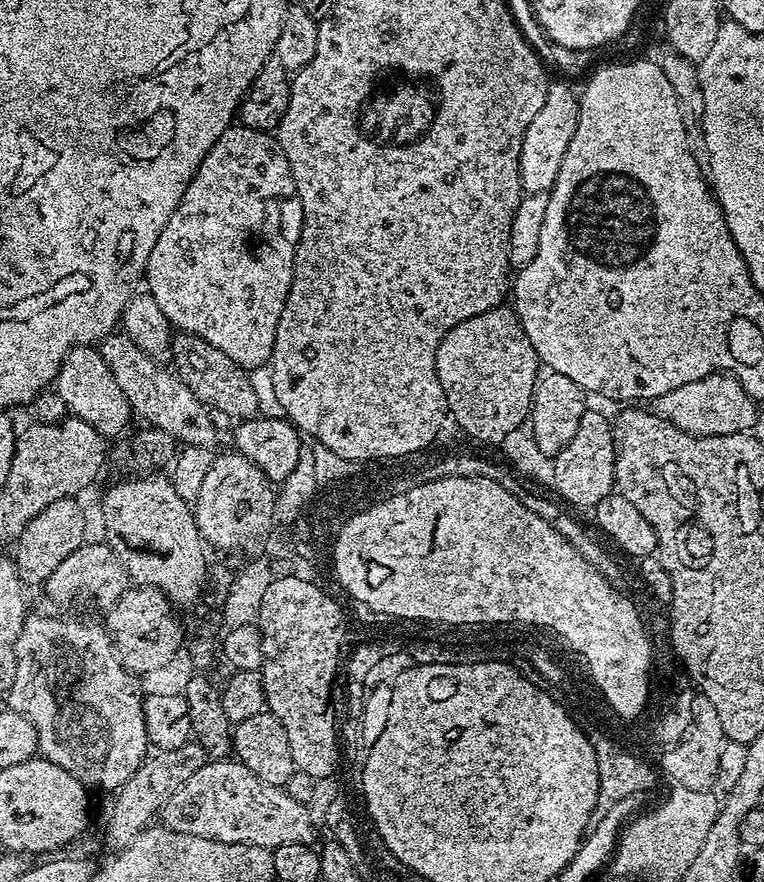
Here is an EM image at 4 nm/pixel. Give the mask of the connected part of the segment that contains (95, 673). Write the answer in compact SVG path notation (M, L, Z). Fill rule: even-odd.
M25 615L24 625L18 634L16 643L16 669L12 685L8 687L6 699L7 707L13 712L22 714L34 726L38 734L36 743L39 755L45 760L49 760L54 766L69 772L79 784L84 785L89 790L101 788L104 792L115 793L121 789L127 780L135 774L145 761L150 752L150 743L146 730L146 718L144 717L145 693L140 693L141 681L133 673L127 672L122 666L119 656L116 655L116 645L107 631L95 632L92 628L87 628L84 624L67 624L64 620L58 620L54 616L32 616Z

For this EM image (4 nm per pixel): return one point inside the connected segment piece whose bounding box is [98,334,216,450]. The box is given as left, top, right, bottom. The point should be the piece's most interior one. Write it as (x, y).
(157, 395)

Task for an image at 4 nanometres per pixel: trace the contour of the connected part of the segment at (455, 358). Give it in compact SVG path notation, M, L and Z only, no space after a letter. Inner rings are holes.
M501 306L486 310L474 318L466 318L454 326L442 338L436 351L436 373L448 403L447 411L456 419L456 424L468 436L481 440L484 444L503 445L506 434L517 431L520 424L529 419L532 410L532 396L536 392L538 361L522 322L511 307Z

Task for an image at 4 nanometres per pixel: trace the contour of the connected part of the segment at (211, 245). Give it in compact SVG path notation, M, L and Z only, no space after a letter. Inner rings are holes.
M243 126L227 128L222 134L222 138L218 138L218 142L214 142L214 146L206 154L206 158L202 158L202 162L198 166L190 186L186 186L174 214L170 214L166 226L162 226L162 234L158 234L158 242L154 242L154 250L150 250L146 269L146 285L148 284L146 292L147 295L154 298L154 302L158 302L158 307L162 309L162 314L166 314L169 325L181 333L196 335L208 342L210 346L222 350L227 357L237 363L238 368L247 370L262 368L272 358L274 338L278 334L278 318L282 318L282 310L286 306L286 298L292 285L292 267L296 261L293 241L284 240L284 232L280 229L280 203L287 196L295 197L295 194L296 187L294 178L290 174L290 162L286 162L286 154L280 149L280 141L276 139L275 135L250 130Z

